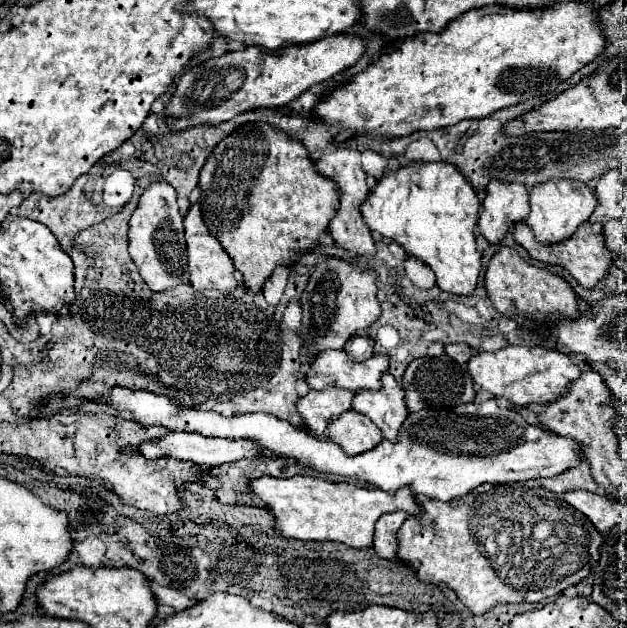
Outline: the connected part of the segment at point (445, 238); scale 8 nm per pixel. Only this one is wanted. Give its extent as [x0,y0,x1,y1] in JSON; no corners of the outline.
[361,161,481,295]

